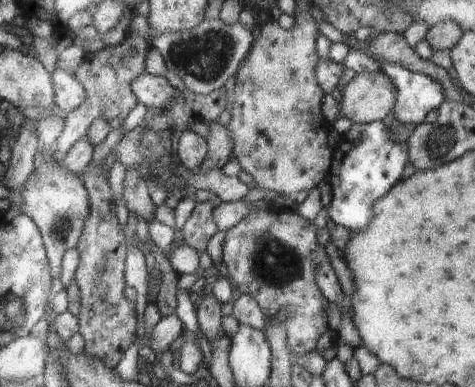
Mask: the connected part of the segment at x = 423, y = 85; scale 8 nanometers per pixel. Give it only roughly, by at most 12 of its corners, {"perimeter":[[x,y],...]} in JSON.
{"perimeter":[[380,61],[397,88],[398,123],[422,124],[444,99],[441,83]]}

